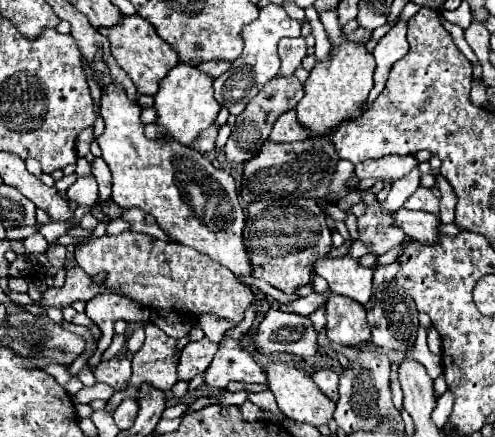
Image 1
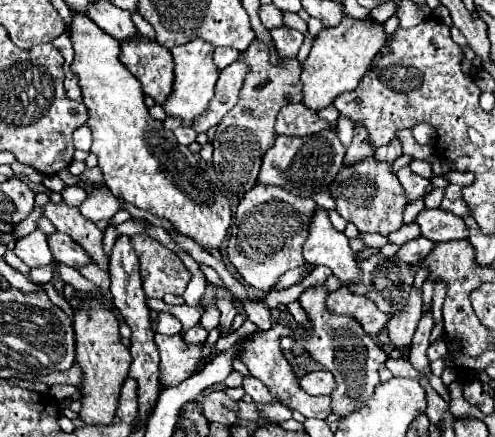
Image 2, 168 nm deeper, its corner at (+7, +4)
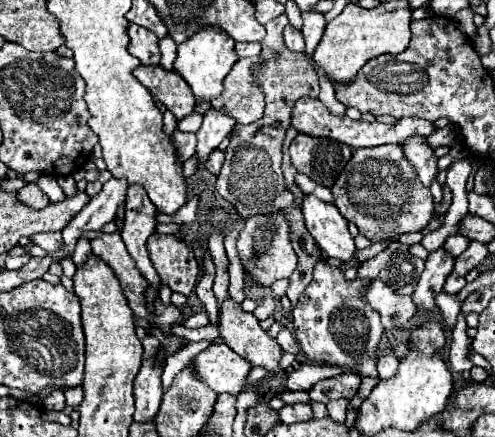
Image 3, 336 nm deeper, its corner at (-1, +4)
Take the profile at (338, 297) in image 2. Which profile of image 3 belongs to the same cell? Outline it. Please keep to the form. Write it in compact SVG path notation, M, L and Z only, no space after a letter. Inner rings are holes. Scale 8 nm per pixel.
M374 280L366 292L368 304L372 304L372 308L376 308L376 312L382 316L382 324L384 328L404 328L410 318L418 312L412 296L400 296L396 294L388 284L384 284L382 280Z

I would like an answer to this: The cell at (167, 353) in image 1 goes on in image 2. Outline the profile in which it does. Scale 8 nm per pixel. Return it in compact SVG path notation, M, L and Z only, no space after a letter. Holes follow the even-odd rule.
M156 332L156 346L160 350L160 384L170 388L180 384L182 380L186 380L188 376L192 376L194 372L198 372L198 360L202 358L202 350L200 346L186 346L180 334L174 336L164 336Z

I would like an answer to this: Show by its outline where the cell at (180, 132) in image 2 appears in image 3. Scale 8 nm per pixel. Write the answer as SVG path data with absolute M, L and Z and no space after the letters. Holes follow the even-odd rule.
M176 130L176 132L172 134L172 138L174 138L174 148L176 148L176 154L178 154L178 160L180 160L180 162L186 162L188 158L194 156L196 134Z

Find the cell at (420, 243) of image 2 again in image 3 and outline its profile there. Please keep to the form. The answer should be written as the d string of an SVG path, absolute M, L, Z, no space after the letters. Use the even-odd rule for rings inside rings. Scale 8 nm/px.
M458 234L458 236L450 236L450 238L444 242L444 248L448 248L448 252L452 252L454 258L458 258L458 256L468 248L468 244L470 244L470 240L464 238L462 234Z

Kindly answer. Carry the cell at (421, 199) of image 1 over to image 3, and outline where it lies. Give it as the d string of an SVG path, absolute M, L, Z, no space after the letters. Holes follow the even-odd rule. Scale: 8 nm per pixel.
M410 136L408 140L404 140L402 148L404 148L404 154L410 160L410 164L416 168L420 182L424 182L424 186L430 186L430 182L438 174L438 166L436 166L438 158L434 156L434 150L428 146L426 138Z

